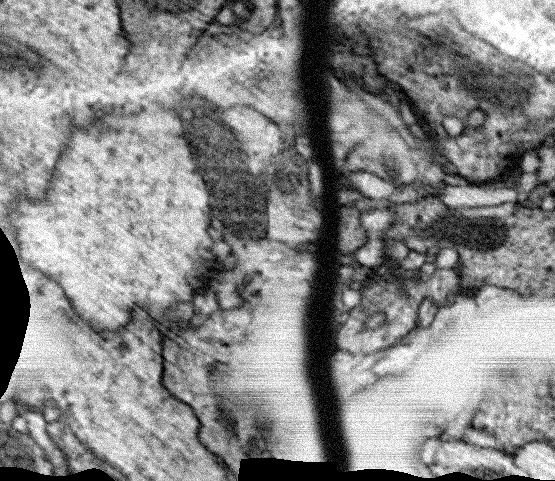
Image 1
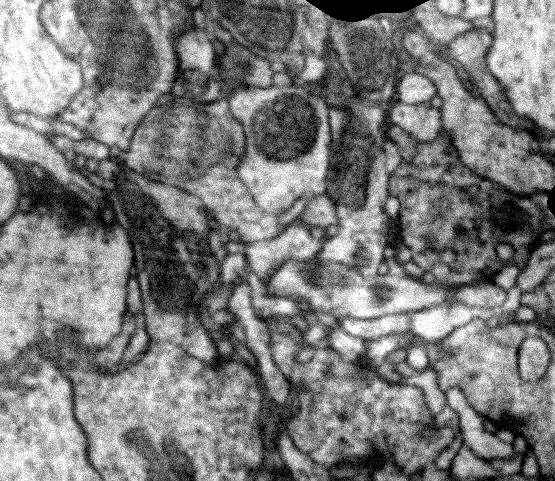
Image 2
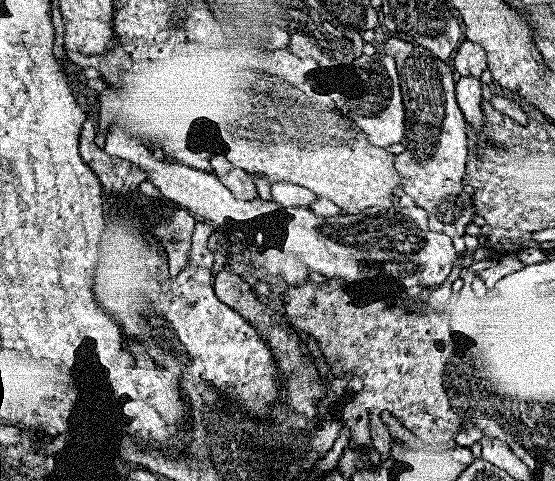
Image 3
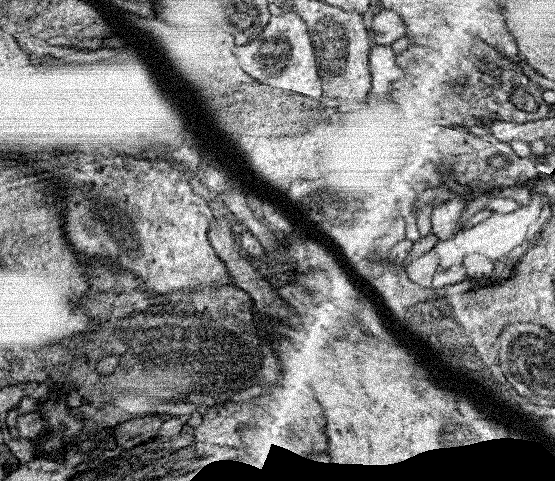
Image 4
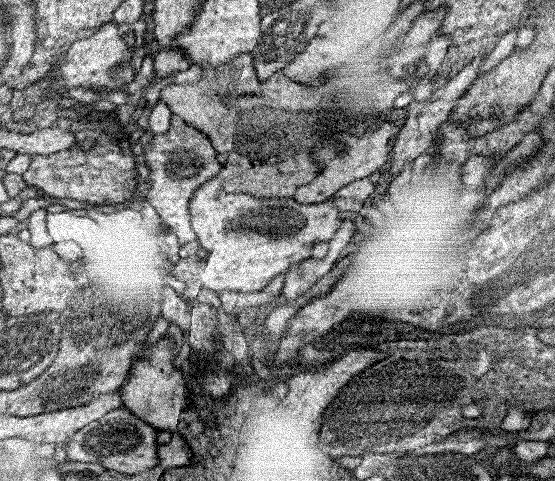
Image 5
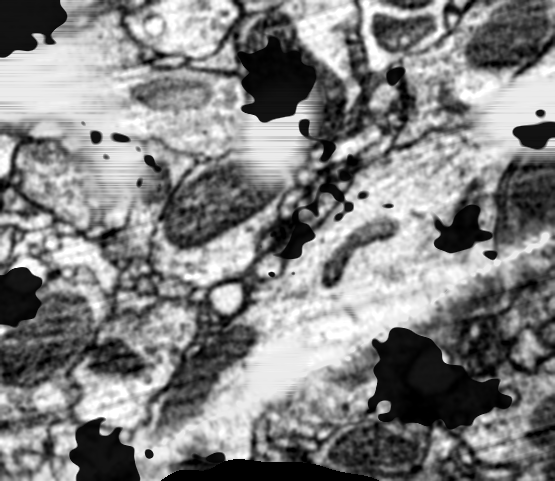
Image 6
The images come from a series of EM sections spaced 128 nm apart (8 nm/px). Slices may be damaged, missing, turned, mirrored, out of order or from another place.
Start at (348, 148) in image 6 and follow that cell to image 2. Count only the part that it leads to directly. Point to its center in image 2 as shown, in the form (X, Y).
(296, 243)

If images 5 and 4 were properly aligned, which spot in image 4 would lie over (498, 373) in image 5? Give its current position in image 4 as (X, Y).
(78, 318)

